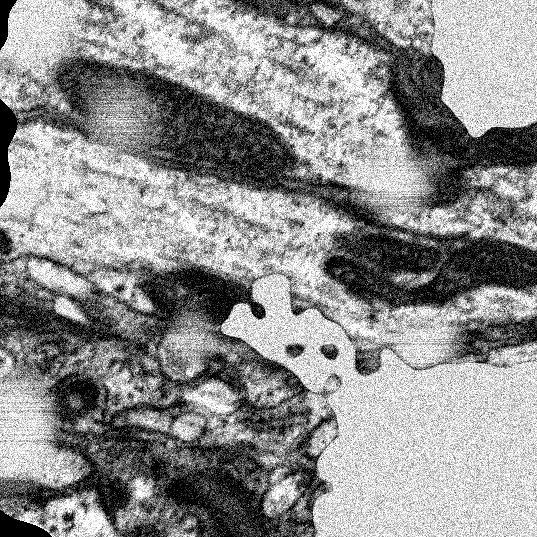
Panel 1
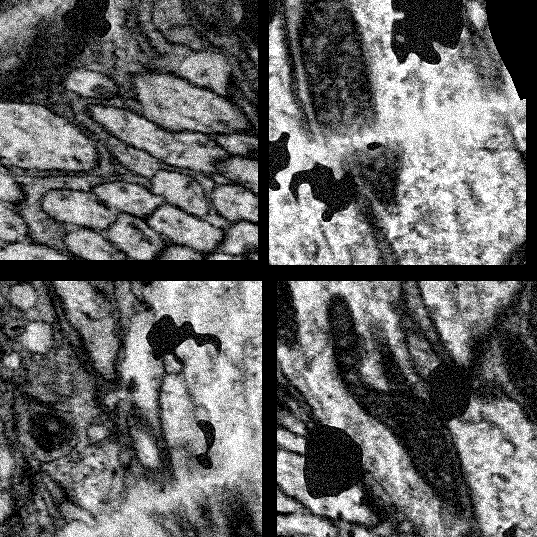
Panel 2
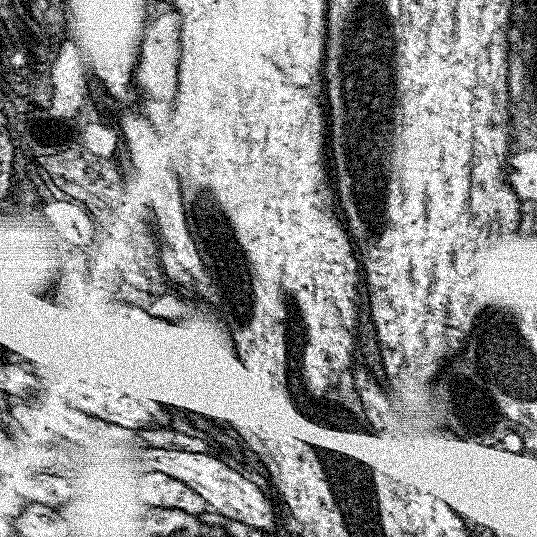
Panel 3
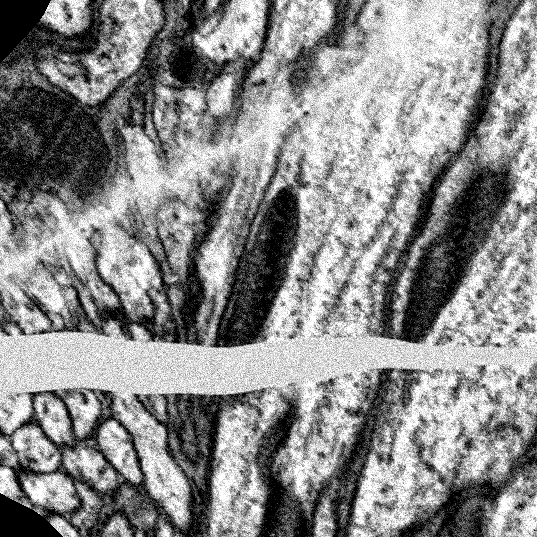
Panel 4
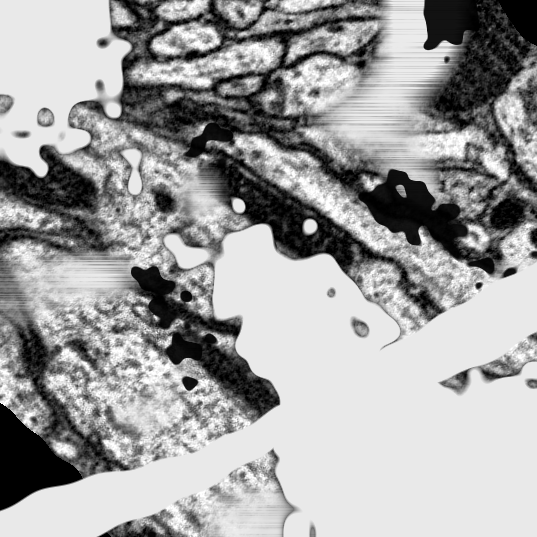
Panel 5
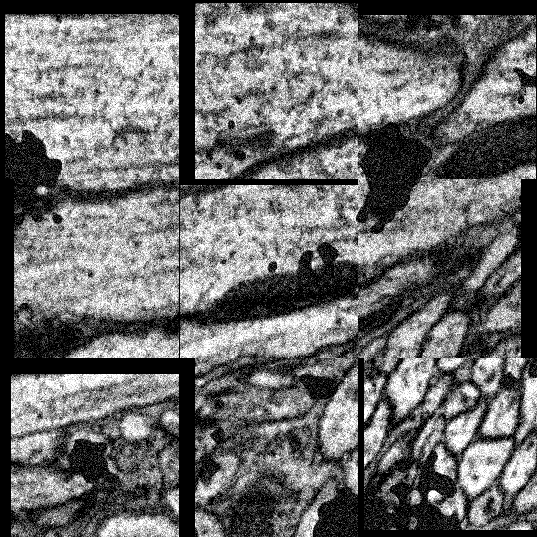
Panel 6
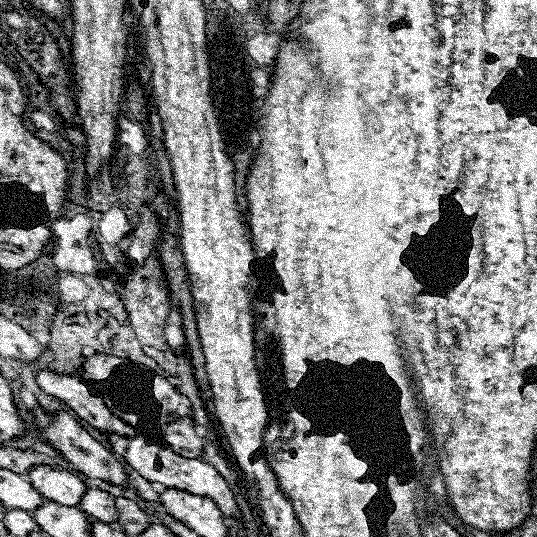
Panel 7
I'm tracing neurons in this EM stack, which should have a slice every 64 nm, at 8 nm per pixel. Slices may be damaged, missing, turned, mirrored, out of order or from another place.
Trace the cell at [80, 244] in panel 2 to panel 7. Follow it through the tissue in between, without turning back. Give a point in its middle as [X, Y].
[24, 526]

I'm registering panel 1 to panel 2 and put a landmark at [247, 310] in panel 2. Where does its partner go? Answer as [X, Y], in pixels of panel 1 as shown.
[79, 174]

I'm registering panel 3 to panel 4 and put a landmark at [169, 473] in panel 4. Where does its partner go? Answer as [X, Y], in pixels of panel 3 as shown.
[219, 479]

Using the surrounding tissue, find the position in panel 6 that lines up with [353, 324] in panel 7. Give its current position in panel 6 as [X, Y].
[257, 214]

